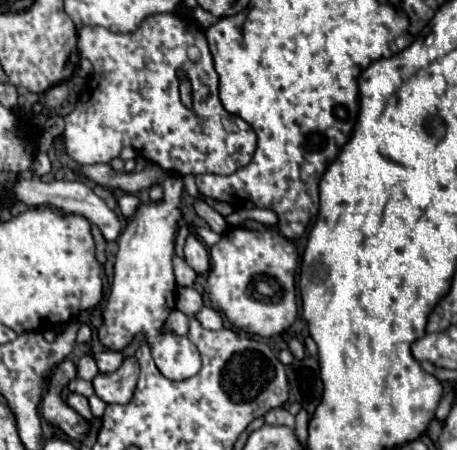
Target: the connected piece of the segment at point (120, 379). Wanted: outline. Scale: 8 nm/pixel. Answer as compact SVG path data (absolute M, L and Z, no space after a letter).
M128 357L118 371L108 373L108 375L96 375L92 379L92 385L94 385L96 395L104 403L126 405L132 399L132 393L136 389L136 381L138 381L136 359Z

